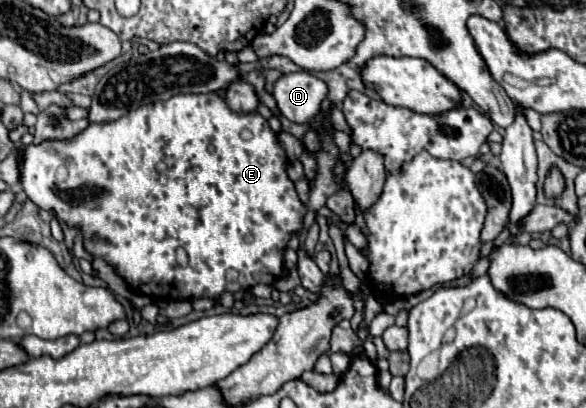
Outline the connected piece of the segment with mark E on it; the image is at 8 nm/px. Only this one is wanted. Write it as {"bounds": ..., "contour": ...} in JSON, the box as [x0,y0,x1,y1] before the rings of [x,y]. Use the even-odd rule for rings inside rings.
{"bounds":[20,94,306,302],"contour":[[[178,94],[164,102],[154,102],[132,110],[130,114],[108,124],[90,124],[82,134],[64,142],[42,142],[38,146],[30,144],[22,152],[20,162],[20,184],[28,198],[44,210],[54,210],[58,218],[66,224],[80,224],[84,246],[92,256],[102,256],[114,270],[128,282],[134,292],[146,294],[154,302],[170,300],[192,300],[192,298],[218,298],[222,292],[238,292],[252,288],[256,284],[274,284],[282,274],[284,266],[284,248],[292,232],[302,228],[306,206],[300,202],[294,182],[286,174],[286,154],[278,144],[276,134],[270,130],[268,122],[258,114],[238,114],[232,112],[220,94]],[[178,250],[184,250],[188,256],[186,264],[178,262]]]}

